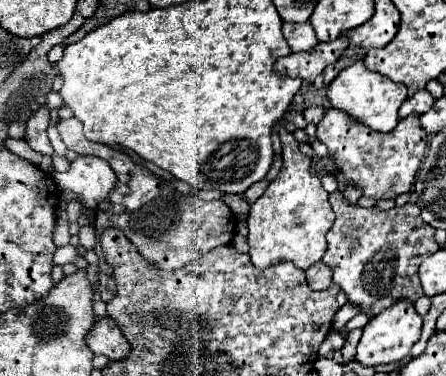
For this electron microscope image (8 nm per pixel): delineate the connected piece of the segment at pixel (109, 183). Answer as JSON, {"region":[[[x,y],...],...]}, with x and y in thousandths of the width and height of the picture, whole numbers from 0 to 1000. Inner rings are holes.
{"region":[[[177,415],[159,447],[141,463],[119,463],[132,500],[159,500],[191,553],[213,559],[262,489],[262,468],[249,441],[213,415]]]}

